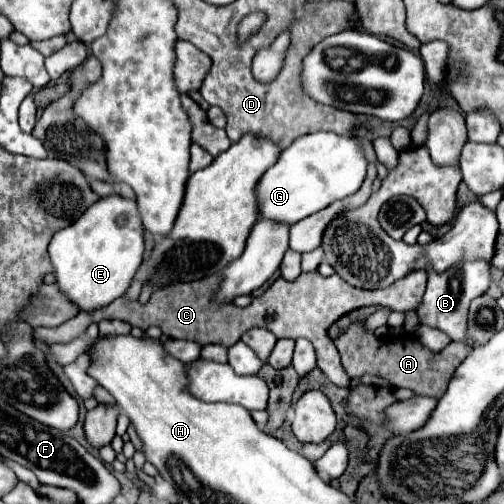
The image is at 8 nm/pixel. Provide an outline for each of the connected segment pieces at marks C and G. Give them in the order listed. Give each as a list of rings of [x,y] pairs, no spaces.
[[[412,271],[406,277],[392,283],[390,287],[374,289],[374,291],[356,289],[356,287],[348,285],[346,281],[342,281],[336,273],[330,277],[322,277],[318,273],[302,273],[292,283],[284,281],[282,277],[276,279],[260,297],[254,297],[254,301],[242,309],[242,307],[236,307],[234,303],[228,303],[228,305],[212,303],[212,293],[218,287],[218,277],[220,275],[212,275],[212,277],[204,277],[200,281],[174,283],[164,289],[158,289],[158,291],[154,291],[154,295],[150,297],[150,301],[144,307],[138,303],[128,305],[128,301],[124,297],[120,297],[120,299],[112,301],[110,305],[96,309],[92,313],[78,313],[78,317],[72,317],[70,321],[62,323],[60,327],[54,327],[54,329],[38,327],[38,329],[34,329],[34,335],[36,335],[36,339],[44,339],[46,343],[68,343],[68,341],[84,335],[84,331],[90,323],[100,323],[104,319],[122,319],[122,321],[132,319],[132,321],[136,321],[132,325],[138,325],[142,331],[146,331],[150,325],[158,325],[162,329],[162,333],[172,339],[190,339],[200,345],[222,343],[224,347],[232,347],[234,343],[240,341],[242,333],[246,333],[248,329],[254,329],[254,327],[262,327],[262,329],[268,329],[270,333],[274,333],[278,339],[282,339],[282,337],[308,339],[316,349],[318,367],[328,375],[328,379],[334,385],[348,387],[350,377],[346,377],[346,371],[342,369],[342,363],[340,363],[340,353],[336,351],[334,341],[328,337],[330,325],[336,319],[340,319],[342,315],[346,315],[348,311],[360,309],[366,305],[390,307],[392,311],[412,311],[420,303],[424,289],[426,289],[426,273],[424,271]]]
[[[310,133],[298,137],[282,151],[278,161],[260,177],[256,185],[256,201],[260,219],[294,225],[312,213],[322,211],[330,203],[356,193],[366,177],[366,159],[356,137],[336,133]]]

